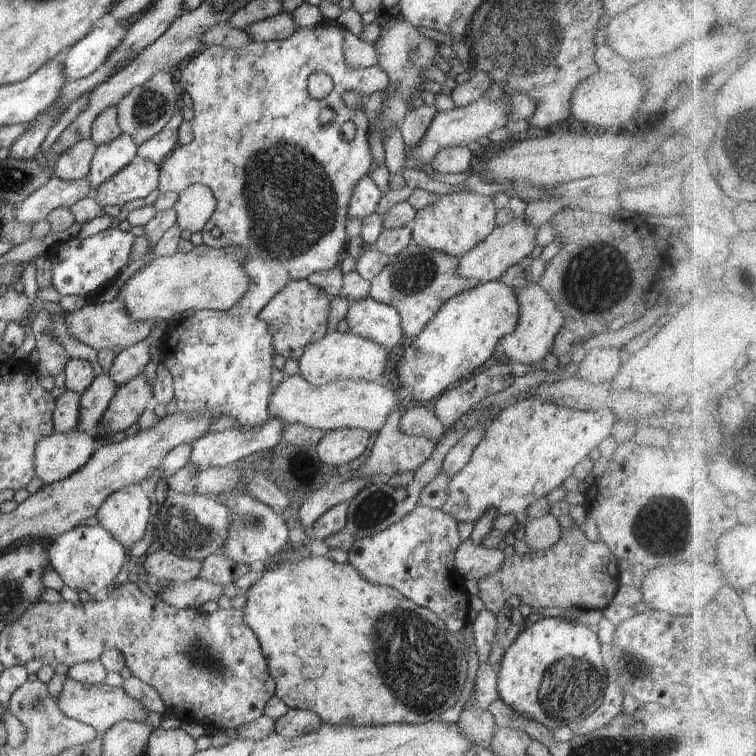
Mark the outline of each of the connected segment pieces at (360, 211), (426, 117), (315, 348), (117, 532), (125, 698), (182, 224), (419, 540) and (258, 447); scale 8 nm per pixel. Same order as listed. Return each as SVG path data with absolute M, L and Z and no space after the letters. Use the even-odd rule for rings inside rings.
M364 175L353 190L348 205L350 216L355 216L361 222L366 216L374 213L383 192L376 186L370 175Z
M424 102L417 103L413 109L406 113L402 124L399 126L406 149L422 140L436 113L434 105Z
M329 330L318 342L307 344L298 359L298 372L304 380L314 386L322 386L337 379L378 382L386 368L390 350L385 346L359 337L354 333Z
M139 483L128 485L107 496L95 516L101 527L123 547L130 548L146 532L150 520L150 500Z
M68 676L63 684L57 705L66 716L85 725L93 726L100 735L120 721L138 721L146 723L153 729L158 729L163 718L161 714L146 710L143 704L136 697L131 697L123 687L111 687L105 683L87 685Z
M188 185L179 192L173 206L177 212L177 225L181 230L190 230L192 233L201 231L210 220L216 205L213 192L206 185Z
M422 504L406 517L371 537L356 539L347 550L348 563L373 585L396 589L405 599L435 612L451 633L458 634L469 620L465 578L457 574L455 552L461 543L458 521L440 509Z
M269 417L263 427L239 429L234 426L227 428L223 432L202 435L191 442L192 450L188 462L195 465L198 469L226 467L232 463L238 464L249 454L274 448L282 441L281 432L283 426L283 422L279 421L278 418Z

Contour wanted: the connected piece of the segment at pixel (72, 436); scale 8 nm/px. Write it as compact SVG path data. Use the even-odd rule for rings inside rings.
M77 428L65 433L55 430L50 436L44 437L36 443L34 449L35 477L44 485L62 480L84 466L98 446L96 438Z

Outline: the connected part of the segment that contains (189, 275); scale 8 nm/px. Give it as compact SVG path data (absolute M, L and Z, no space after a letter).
M204 244L192 247L187 253L178 251L167 257L155 256L124 282L116 298L135 321L170 322L180 319L186 310L225 311L248 290L250 279L243 271L244 259L245 253L237 246L215 249Z

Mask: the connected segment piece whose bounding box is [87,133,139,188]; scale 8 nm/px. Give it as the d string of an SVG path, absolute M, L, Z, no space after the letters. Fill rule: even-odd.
M126 133L110 142L101 144L94 153L90 163L88 178L93 188L100 186L106 179L112 178L137 156L138 145Z

